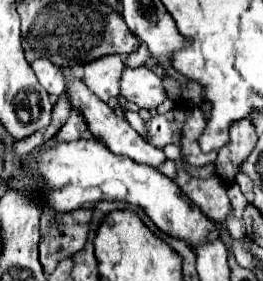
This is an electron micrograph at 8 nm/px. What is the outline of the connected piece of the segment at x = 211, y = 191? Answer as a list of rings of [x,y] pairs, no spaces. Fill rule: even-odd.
[[[168,144],[163,148],[167,159],[173,160],[177,166],[177,176],[173,182],[181,188],[181,192],[203,210],[203,214],[213,222],[223,222],[231,212],[227,200],[227,188],[219,178],[195,178],[181,164],[181,152],[178,146]]]

